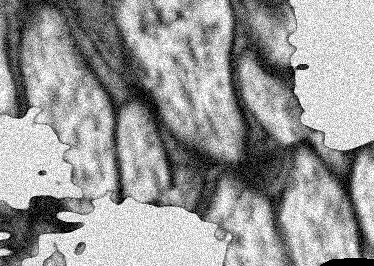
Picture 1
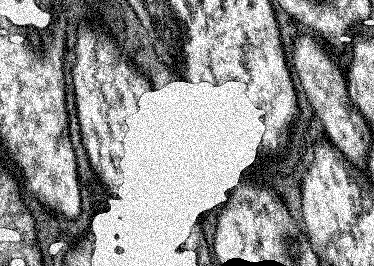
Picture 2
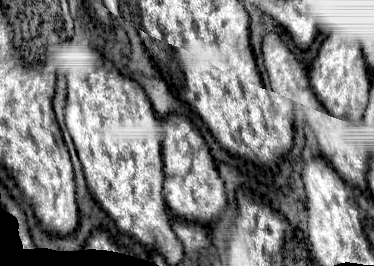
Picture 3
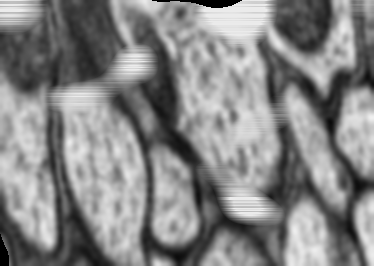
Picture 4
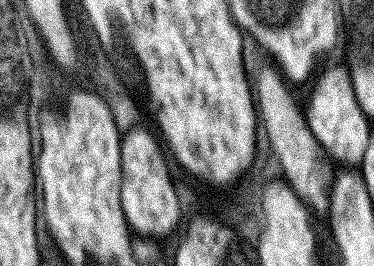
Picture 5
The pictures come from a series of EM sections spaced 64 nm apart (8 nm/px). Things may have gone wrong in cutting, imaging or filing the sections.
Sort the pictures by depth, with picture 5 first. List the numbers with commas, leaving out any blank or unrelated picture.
5, 3, 4, 2, 1

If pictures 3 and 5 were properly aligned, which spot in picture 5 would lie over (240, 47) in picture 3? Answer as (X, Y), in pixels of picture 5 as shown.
(232, 68)

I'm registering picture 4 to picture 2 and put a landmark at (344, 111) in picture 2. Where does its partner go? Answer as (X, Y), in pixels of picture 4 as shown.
(327, 156)

